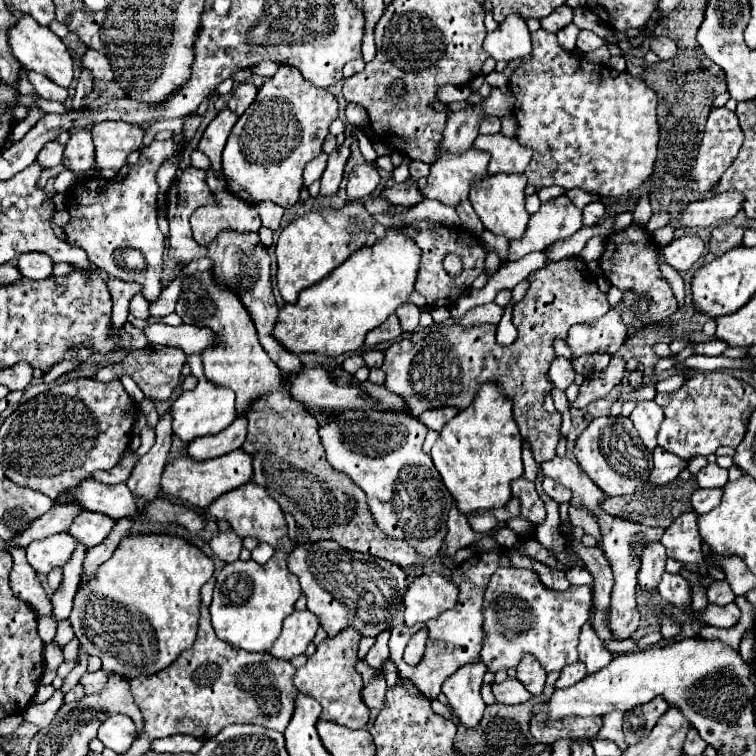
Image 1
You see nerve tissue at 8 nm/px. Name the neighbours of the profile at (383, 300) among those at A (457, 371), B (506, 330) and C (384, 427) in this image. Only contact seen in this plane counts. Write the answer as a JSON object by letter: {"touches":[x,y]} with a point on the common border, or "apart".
{"A":"apart","B":"apart","C":"apart"}

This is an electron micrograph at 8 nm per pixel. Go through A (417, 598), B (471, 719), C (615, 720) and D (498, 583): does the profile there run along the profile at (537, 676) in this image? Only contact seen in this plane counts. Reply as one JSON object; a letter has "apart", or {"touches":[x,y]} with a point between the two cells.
{"A":"apart","B":"apart","C":"apart","D":{"touches":[535,658]}}

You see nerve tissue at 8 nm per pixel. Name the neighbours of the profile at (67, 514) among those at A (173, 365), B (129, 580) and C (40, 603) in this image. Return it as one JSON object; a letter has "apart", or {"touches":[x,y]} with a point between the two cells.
{"A":"apart","B":"apart","C":{"touches":[18,547]}}

